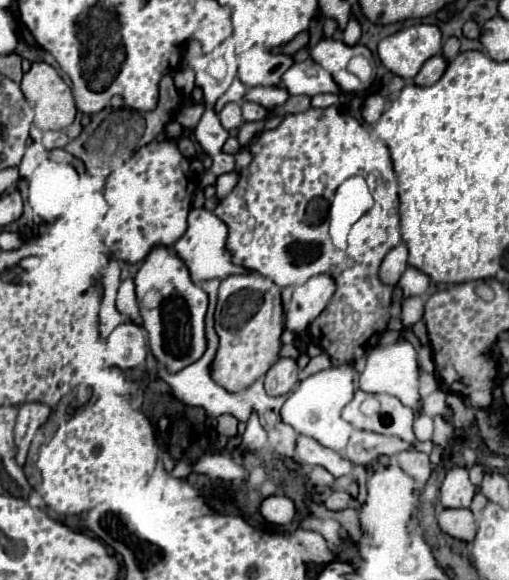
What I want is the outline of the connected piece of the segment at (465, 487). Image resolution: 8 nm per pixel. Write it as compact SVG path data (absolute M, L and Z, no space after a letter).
M461 467L451 469L441 485L441 507L443 509L469 507L473 497L475 497L475 487L469 481L467 469Z

